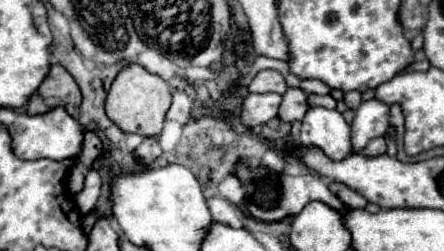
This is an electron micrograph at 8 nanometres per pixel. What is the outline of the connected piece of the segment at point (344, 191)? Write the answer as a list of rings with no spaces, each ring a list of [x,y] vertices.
[[[329,182],[329,190],[337,196],[337,198],[341,198],[349,208],[365,208],[367,206],[367,200],[359,194],[359,192],[355,192],[355,190],[351,190],[349,186],[345,186],[345,184],[341,184],[341,182]]]

